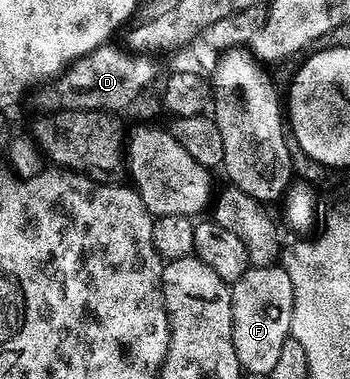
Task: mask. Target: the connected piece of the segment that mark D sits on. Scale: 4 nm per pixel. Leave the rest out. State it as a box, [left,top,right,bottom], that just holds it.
[49,42,157,114]

